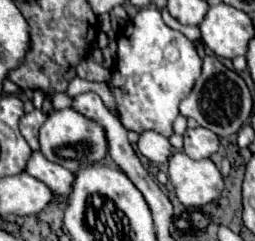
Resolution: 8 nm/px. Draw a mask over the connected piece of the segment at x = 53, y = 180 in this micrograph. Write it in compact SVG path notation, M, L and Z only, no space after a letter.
M20 130L20 132L26 138L26 142L32 146L32 156L28 160L26 174L42 180L52 190L54 200L60 204L66 204L70 198L70 192L72 192L74 174L70 170L64 170L58 164L44 160L44 156L38 150L38 130Z

